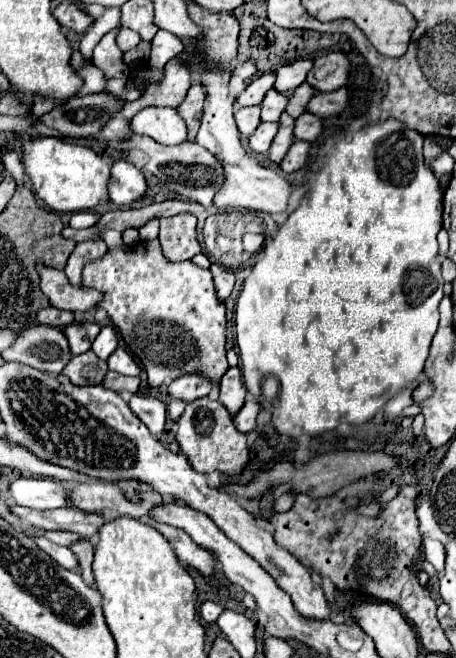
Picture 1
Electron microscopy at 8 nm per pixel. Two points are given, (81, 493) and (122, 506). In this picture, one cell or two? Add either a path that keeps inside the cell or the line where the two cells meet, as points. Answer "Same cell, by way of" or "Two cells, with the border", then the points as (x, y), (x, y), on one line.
Same cell, by way of (117, 497)

